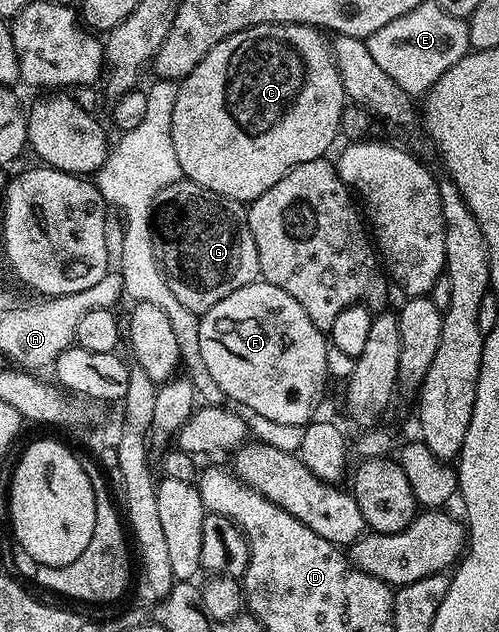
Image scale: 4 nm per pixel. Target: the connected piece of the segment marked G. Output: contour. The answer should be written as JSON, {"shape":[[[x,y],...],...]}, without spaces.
{"shape":[[[181,181],[174,185],[166,185],[166,189],[162,189],[162,193],[158,193],[154,208],[154,234],[152,240],[156,246],[156,260],[159,261],[160,267],[164,271],[164,280],[170,285],[174,297],[178,297],[179,303],[186,305],[186,309],[190,309],[195,315],[203,315],[218,301],[222,301],[222,297],[230,297],[230,293],[234,293],[234,289],[242,289],[261,278],[260,266],[258,265],[258,245],[254,245],[254,233],[250,233],[245,204],[239,203],[236,199],[227,199],[225,195],[214,193],[197,183]]]}

